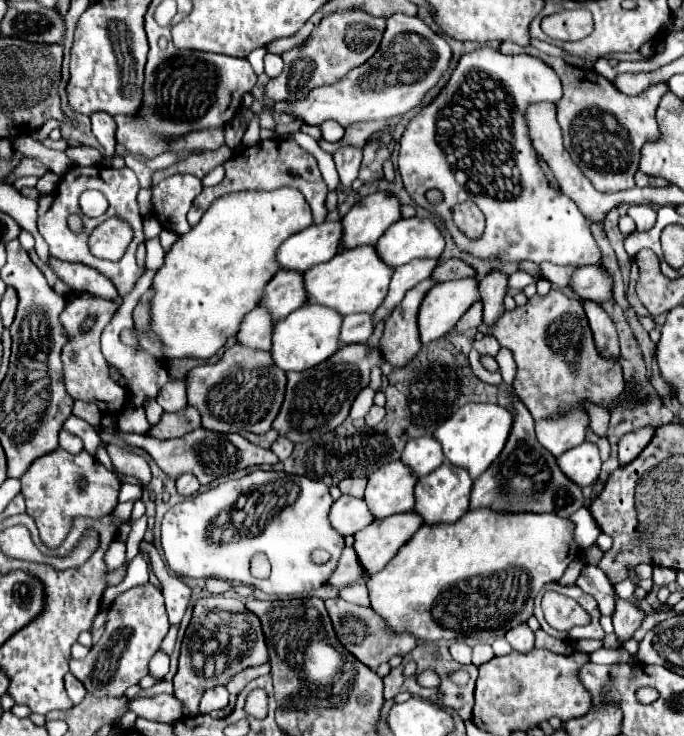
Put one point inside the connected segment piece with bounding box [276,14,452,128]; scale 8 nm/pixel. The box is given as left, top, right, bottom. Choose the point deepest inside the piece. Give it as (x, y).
(416, 57)

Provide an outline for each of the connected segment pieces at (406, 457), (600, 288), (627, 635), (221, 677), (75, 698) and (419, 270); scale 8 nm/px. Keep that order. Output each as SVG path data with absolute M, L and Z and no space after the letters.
M434 436L414 438L408 440L402 452L402 462L406 462L418 478L422 478L428 472L436 470L440 464L444 464L444 452Z
M584 266L578 268L568 288L580 298L598 298L598 300L610 300L612 298L612 276L604 266Z
M616 598L616 612L612 616L612 622L614 622L614 634L616 634L620 646L632 638L632 634L640 628L644 618L646 618L646 614L640 608L632 606L626 600Z
M226 596L200 598L194 604L192 622L182 640L180 666L174 676L174 696L182 702L184 718L196 716L202 694L214 686L226 686L238 672L268 662L268 650L258 616L250 612L242 600Z
M68 672L68 674L64 676L64 682L66 682L66 692L68 692L70 700L72 700L74 704L80 704L82 698L86 696L86 690L84 690L84 686L80 684L80 680L76 680L76 678Z
M418 258L418 260L412 260L412 262L404 264L404 266L400 266L400 268L396 268L394 276L392 276L392 282L390 282L388 296L386 296L384 304L374 312L374 316L378 316L378 322L382 318L386 318L402 302L404 292L414 288L418 282L428 280L436 266L438 266L438 258L436 260L434 258L432 260L430 258L428 260L426 258L424 260Z

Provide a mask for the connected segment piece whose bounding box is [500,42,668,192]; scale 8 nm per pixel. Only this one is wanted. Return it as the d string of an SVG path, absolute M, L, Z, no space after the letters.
M502 42L500 52L502 54L522 54L524 52L524 54L538 56L558 74L558 78L562 80L562 88L564 88L564 96L556 102L558 124L564 132L564 148L568 150L572 160L580 166L584 176L592 182L592 186L598 192L618 192L618 190L634 188L634 174L636 174L638 162L640 162L640 148L642 148L642 144L646 144L646 140L658 138L658 124L656 124L654 114L656 114L656 108L658 108L658 100L668 90L668 84L662 82L662 84L646 88L638 96L626 96L612 82L604 80L600 74L596 74L592 70L578 70L578 68L566 64L562 58L548 56L548 54L544 54L544 52L540 52L532 46L520 46L516 42Z

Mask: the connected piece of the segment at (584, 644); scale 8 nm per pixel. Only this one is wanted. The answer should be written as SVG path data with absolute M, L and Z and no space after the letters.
M576 640L576 642L570 642L574 650L580 650L584 654L592 654L594 650L602 648L602 642L600 640Z

